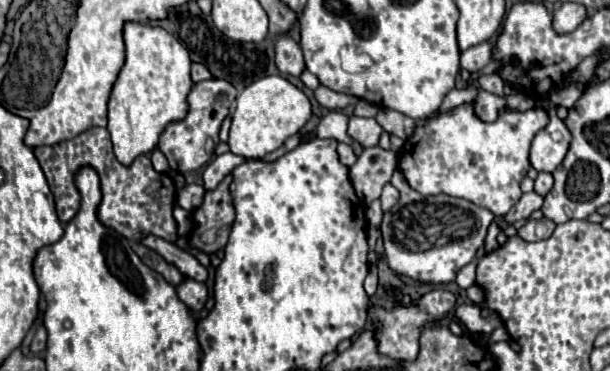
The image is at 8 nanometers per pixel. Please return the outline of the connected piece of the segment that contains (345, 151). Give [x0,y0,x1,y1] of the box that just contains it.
[337,144,357,166]

